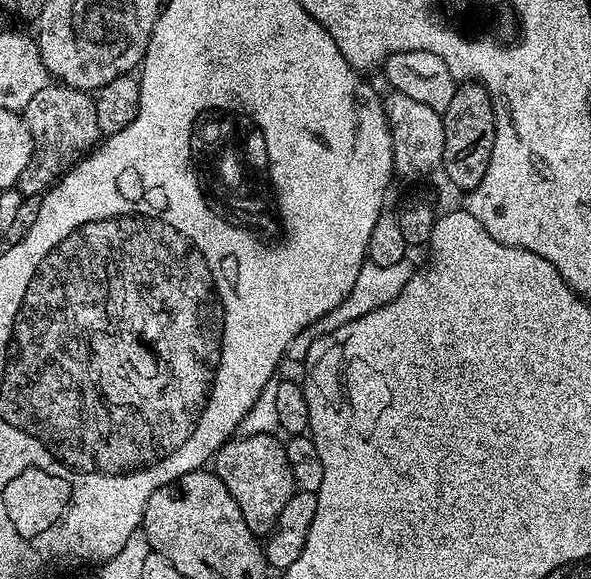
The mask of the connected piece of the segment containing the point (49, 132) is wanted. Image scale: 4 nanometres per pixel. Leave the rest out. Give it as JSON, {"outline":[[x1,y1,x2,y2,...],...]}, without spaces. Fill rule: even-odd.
{"outline":[[49,84,34,92,34,100,26,111,28,131,32,137,32,147,40,146,40,150,32,150,36,162,26,164,28,174,24,175,24,186,35,190,38,196,44,192,40,186,32,186,32,182,46,182,53,187,63,175,86,154,91,154,94,147,101,141,102,135,98,128,98,112,95,97,87,90,76,90,73,86]]}

